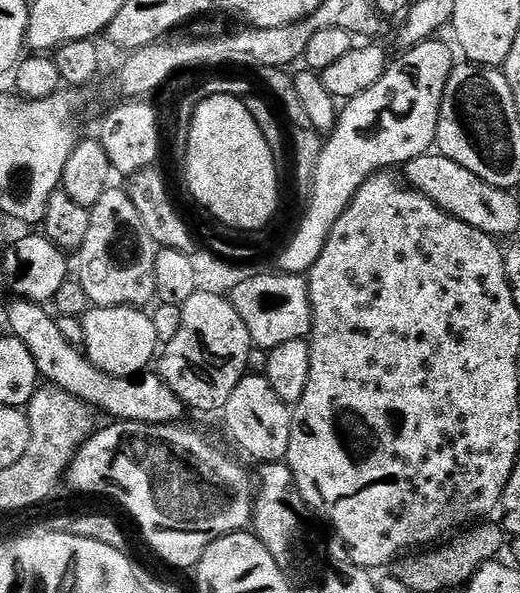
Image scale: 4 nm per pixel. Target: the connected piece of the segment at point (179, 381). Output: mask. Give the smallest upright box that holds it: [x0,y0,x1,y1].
[155,291,253,413]

